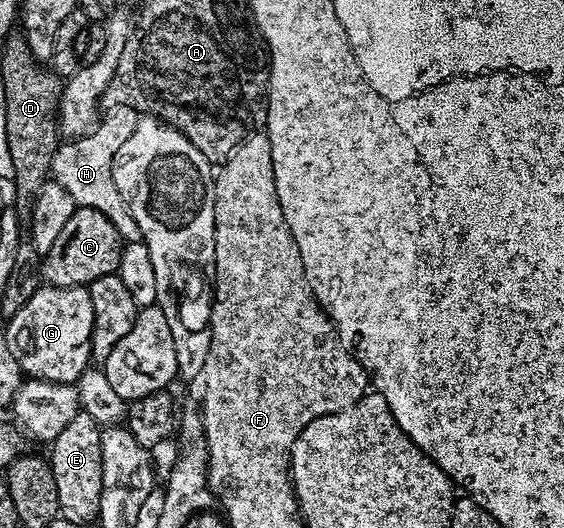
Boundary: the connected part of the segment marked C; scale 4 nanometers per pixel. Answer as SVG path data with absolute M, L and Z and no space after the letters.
M77 206L62 232L58 232L54 244L50 244L50 252L43 254L38 274L50 286L87 286L89 282L98 280L98 276L110 276L119 271L121 249L118 228L114 228L102 212Z

